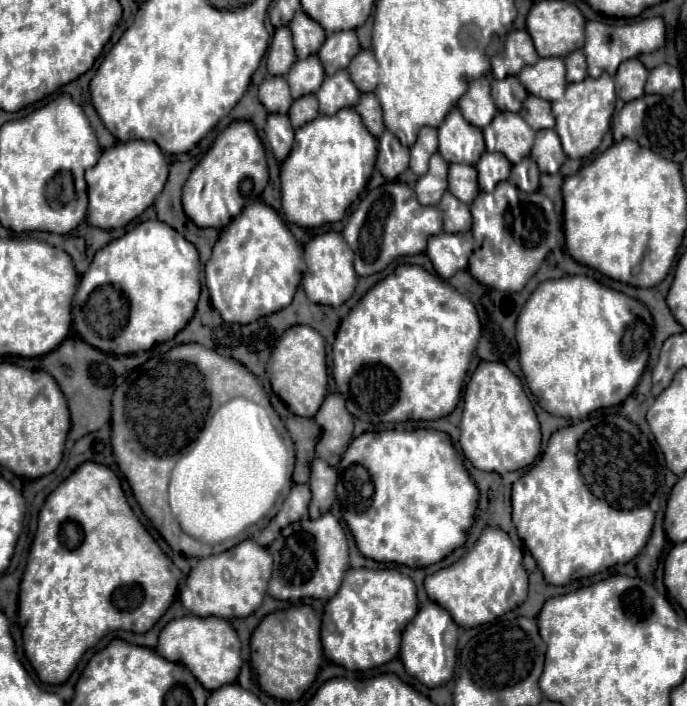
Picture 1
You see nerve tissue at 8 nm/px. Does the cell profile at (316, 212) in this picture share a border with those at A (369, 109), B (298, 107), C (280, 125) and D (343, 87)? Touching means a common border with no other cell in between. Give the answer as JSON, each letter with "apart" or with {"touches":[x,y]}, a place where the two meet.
{"A":{"touches":[363,123]},"B":{"touches":[307,122]},"C":{"touches":[291,147]},"D":{"touches":[336,112]}}

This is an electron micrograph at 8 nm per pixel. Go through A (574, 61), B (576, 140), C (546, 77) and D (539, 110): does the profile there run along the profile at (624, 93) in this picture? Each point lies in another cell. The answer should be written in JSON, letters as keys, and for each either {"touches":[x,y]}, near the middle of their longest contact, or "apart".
{"A":"apart","B":{"touches":[615,88]},"C":"apart","D":"apart"}

